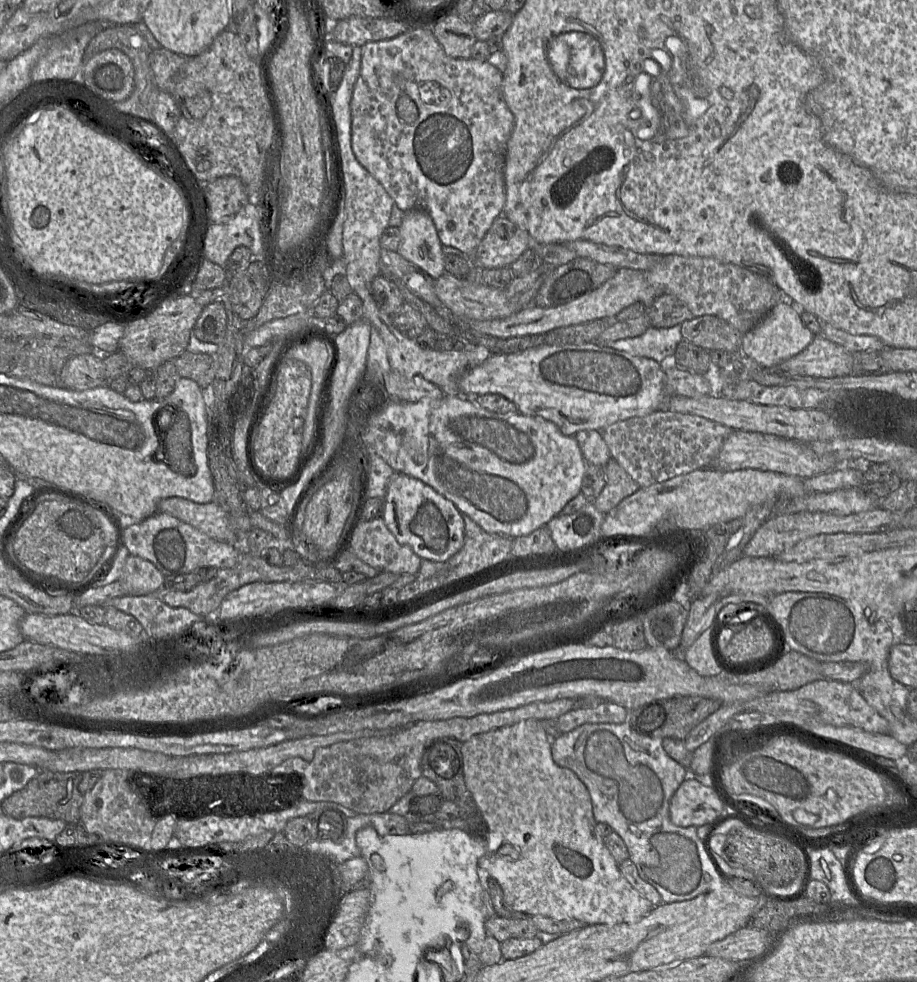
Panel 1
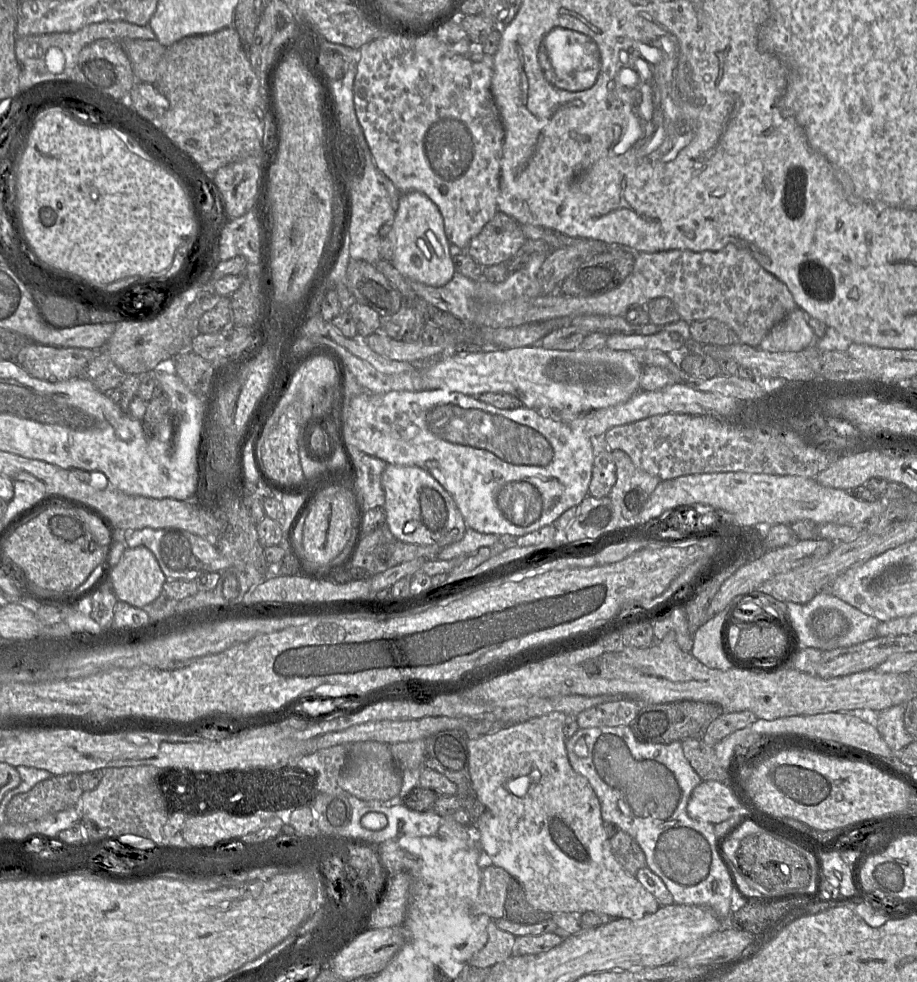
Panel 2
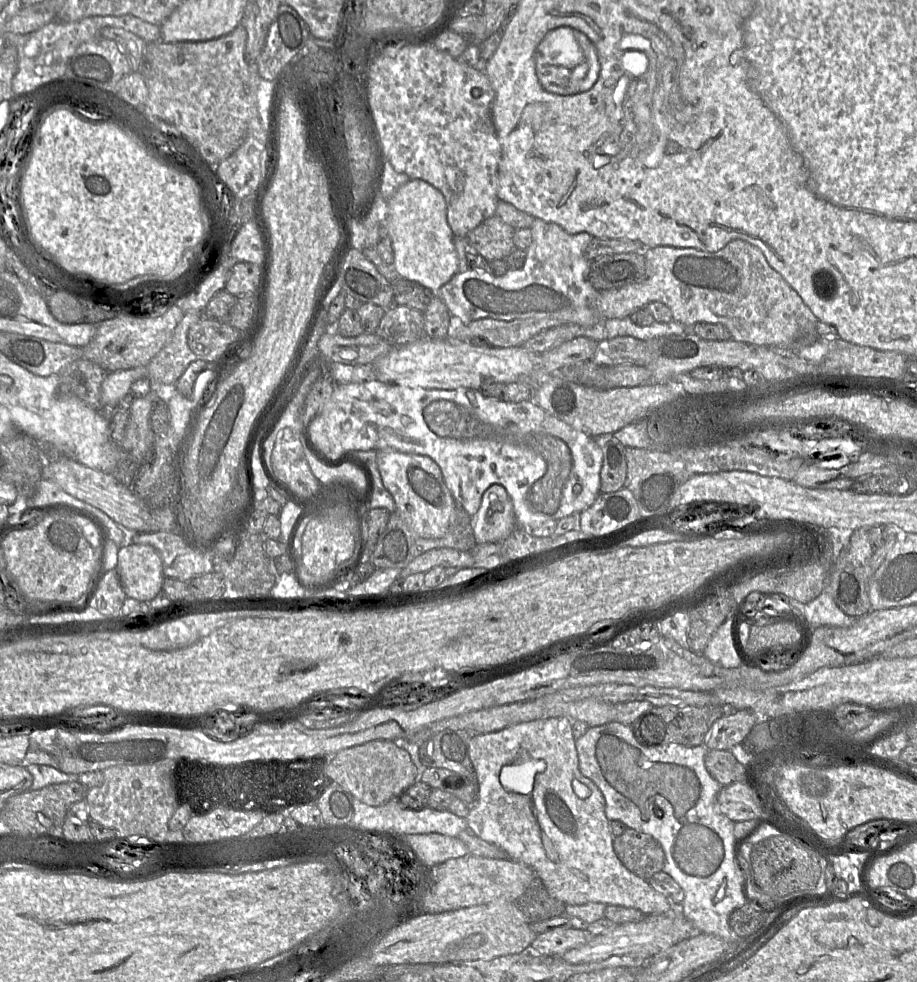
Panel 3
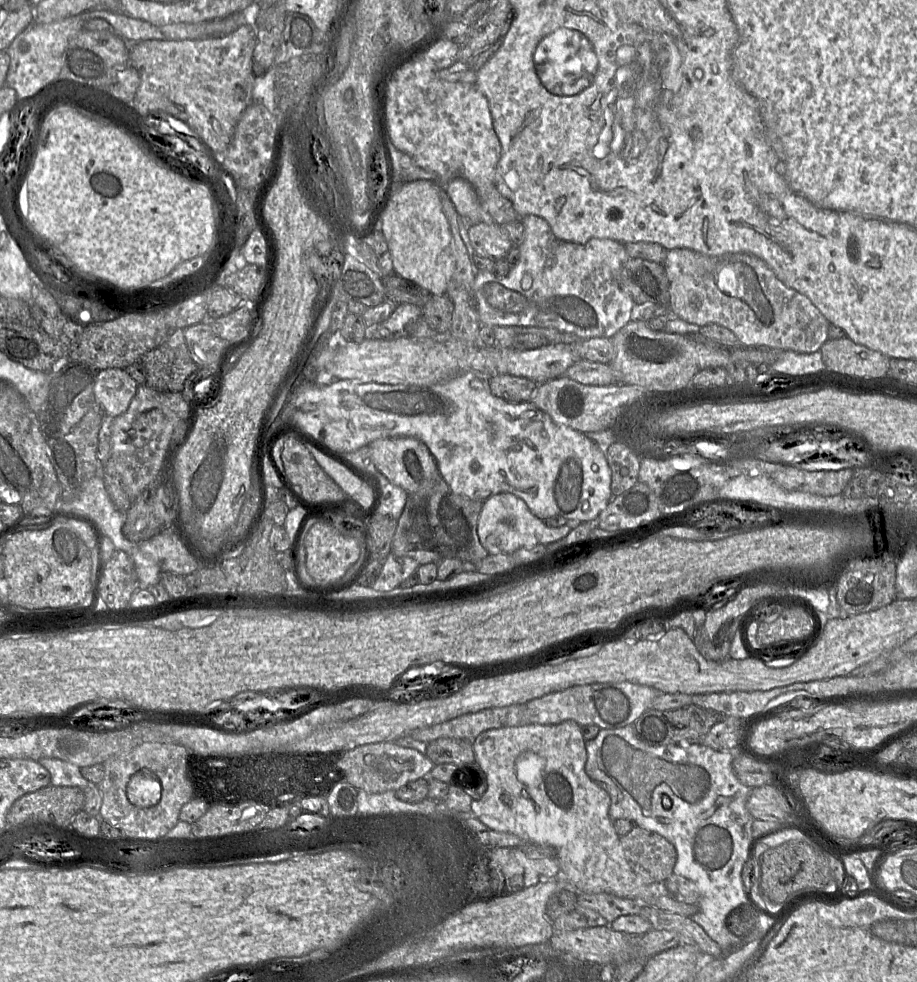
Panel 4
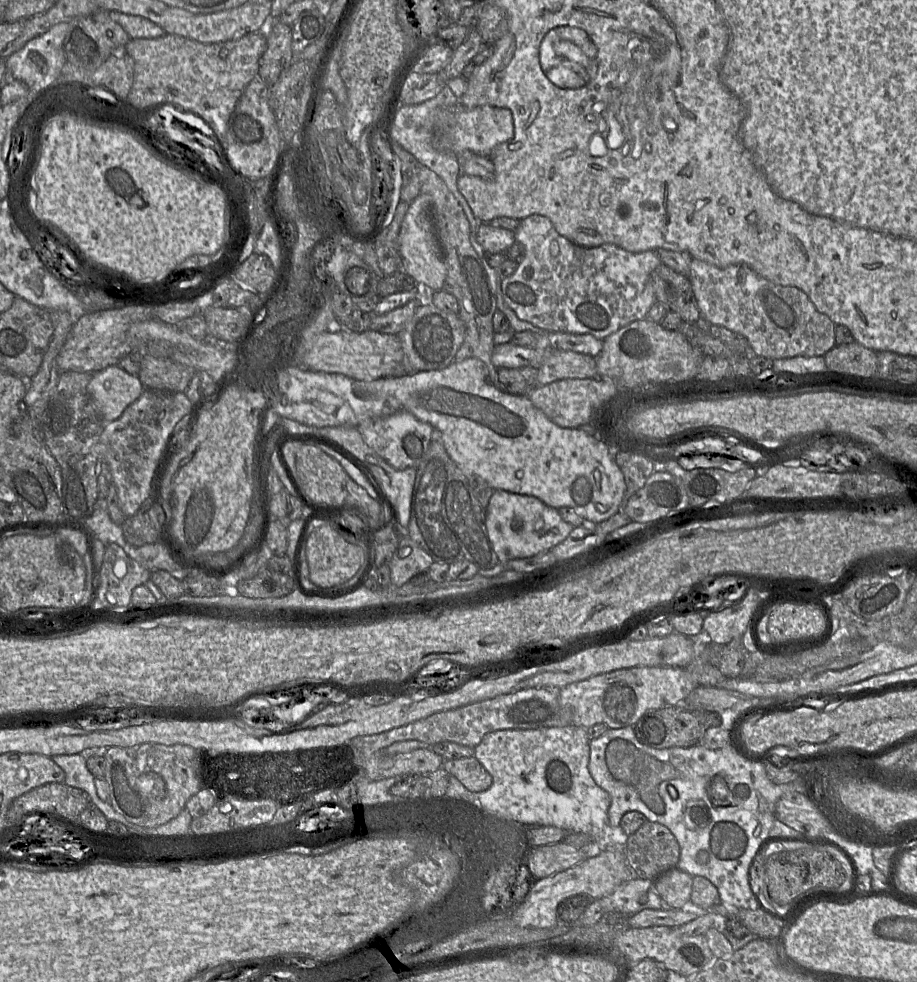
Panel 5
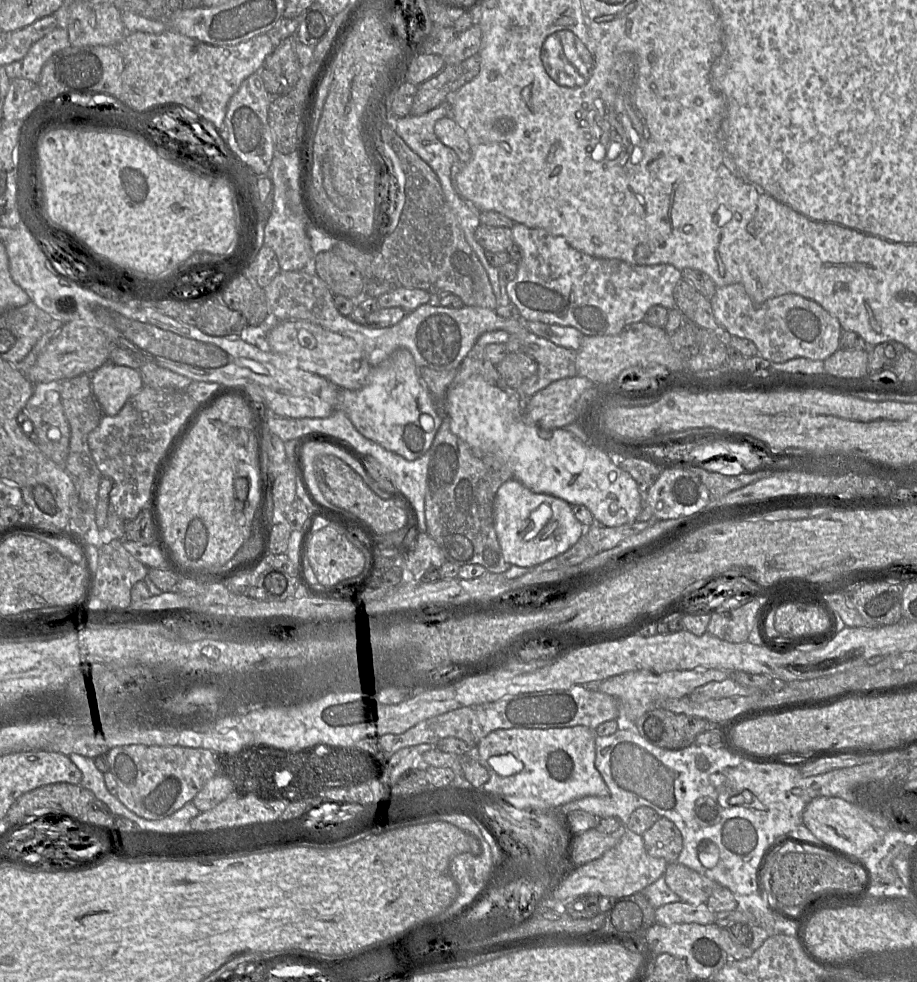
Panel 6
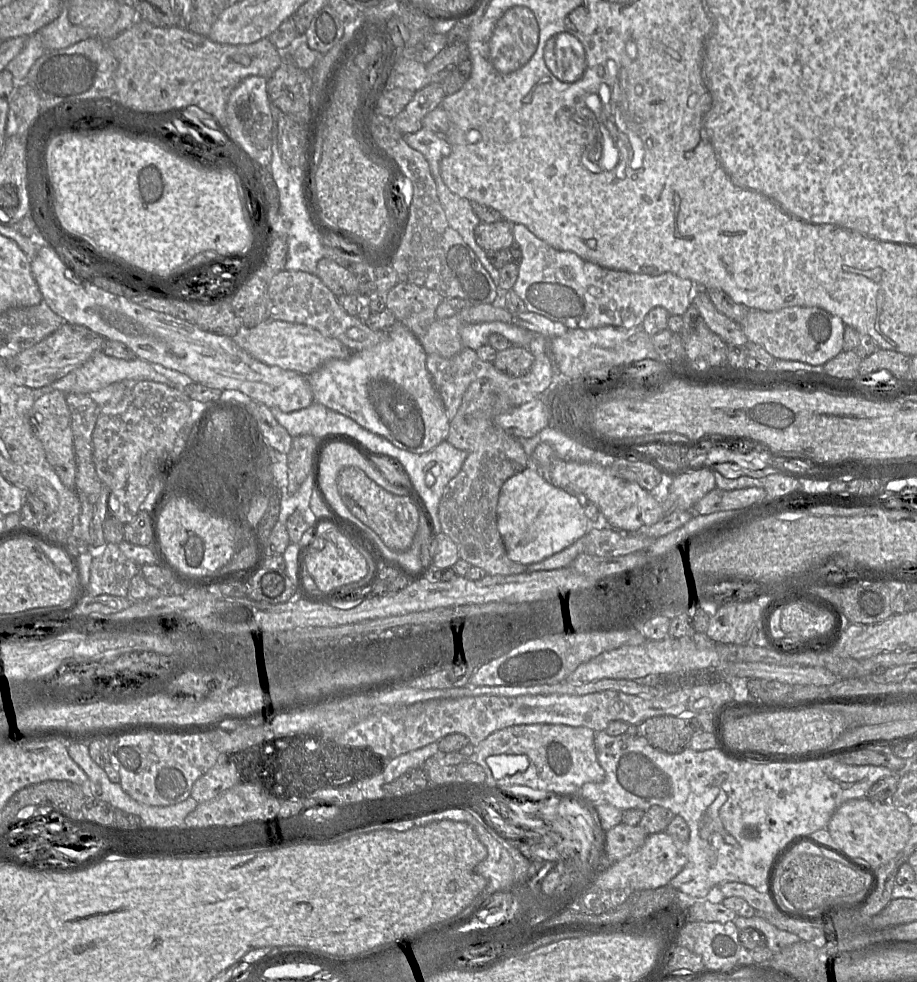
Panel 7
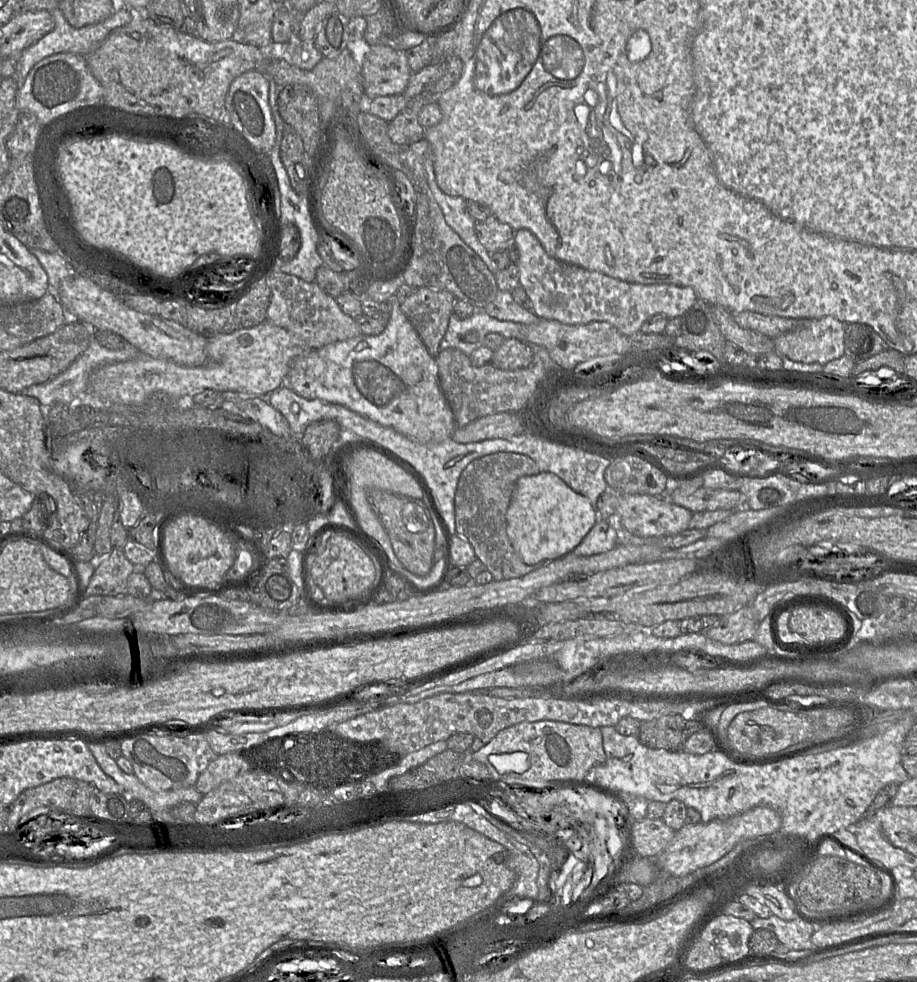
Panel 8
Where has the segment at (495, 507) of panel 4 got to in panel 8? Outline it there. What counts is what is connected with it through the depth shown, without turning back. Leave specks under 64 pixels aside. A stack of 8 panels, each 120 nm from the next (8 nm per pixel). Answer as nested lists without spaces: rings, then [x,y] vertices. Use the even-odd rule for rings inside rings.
[[[549,472],[520,477],[506,511],[508,538],[527,565],[555,560],[572,552],[595,523],[596,513],[590,501]]]

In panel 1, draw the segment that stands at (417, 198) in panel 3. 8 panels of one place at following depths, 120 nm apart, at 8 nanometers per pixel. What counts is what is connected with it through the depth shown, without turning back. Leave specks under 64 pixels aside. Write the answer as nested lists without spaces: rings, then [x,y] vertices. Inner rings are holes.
[[[424,210],[405,212],[400,230],[397,252],[433,279],[445,273],[445,254],[430,215]]]

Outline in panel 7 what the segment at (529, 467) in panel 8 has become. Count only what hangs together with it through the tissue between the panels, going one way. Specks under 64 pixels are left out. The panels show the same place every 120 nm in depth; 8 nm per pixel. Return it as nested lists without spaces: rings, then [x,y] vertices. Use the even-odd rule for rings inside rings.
[[[476,380],[471,383],[465,392],[459,410],[450,421],[449,432],[446,438],[447,442],[455,448],[467,452],[468,456],[460,472],[445,487],[440,500],[438,518],[441,532],[449,536],[456,544],[459,559],[468,562],[473,567],[483,569],[487,575],[516,575],[527,571],[526,565],[514,562],[508,558],[504,543],[497,529],[497,503],[502,485],[508,478],[522,472],[530,465],[530,457],[524,451],[519,440],[495,424],[494,417],[496,415],[510,411],[514,407],[518,406],[514,406],[509,397],[492,381]],[[480,393],[492,395],[489,411],[466,413],[468,404]]]

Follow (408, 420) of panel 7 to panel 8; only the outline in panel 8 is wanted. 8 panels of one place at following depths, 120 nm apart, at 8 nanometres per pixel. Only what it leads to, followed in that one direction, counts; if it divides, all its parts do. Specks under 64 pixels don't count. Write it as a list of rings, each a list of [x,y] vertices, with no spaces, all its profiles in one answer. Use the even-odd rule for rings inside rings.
[[[397,296],[396,300],[381,334],[362,334],[298,355],[289,363],[285,384],[303,398],[343,405],[420,444],[438,444],[452,438],[456,429],[454,414],[440,387],[435,357],[429,354],[417,331],[402,312]]]

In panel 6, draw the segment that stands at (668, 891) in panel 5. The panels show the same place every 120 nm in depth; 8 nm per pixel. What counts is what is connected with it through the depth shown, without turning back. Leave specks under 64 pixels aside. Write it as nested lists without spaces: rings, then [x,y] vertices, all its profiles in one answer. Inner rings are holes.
[[[677,861],[668,863],[664,878],[667,886],[681,901],[692,905],[706,903],[713,891],[720,886],[719,883]]]

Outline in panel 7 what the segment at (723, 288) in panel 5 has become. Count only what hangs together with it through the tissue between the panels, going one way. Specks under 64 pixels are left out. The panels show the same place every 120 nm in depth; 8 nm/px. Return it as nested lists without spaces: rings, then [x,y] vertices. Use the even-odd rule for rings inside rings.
[[[791,306],[777,311],[749,309],[741,323],[749,342],[763,347],[775,359],[824,365],[843,351],[845,323],[818,307]]]

